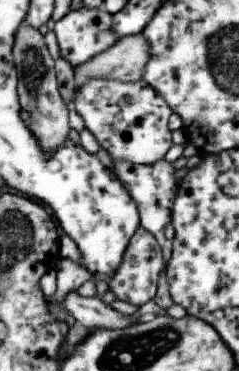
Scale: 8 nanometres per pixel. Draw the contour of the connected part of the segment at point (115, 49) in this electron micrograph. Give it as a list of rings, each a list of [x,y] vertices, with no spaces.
[[[139,32],[115,40],[107,50],[91,56],[83,63],[74,64],[73,94],[77,88],[91,78],[105,78],[123,83],[141,79],[145,62],[149,60],[149,44]]]

